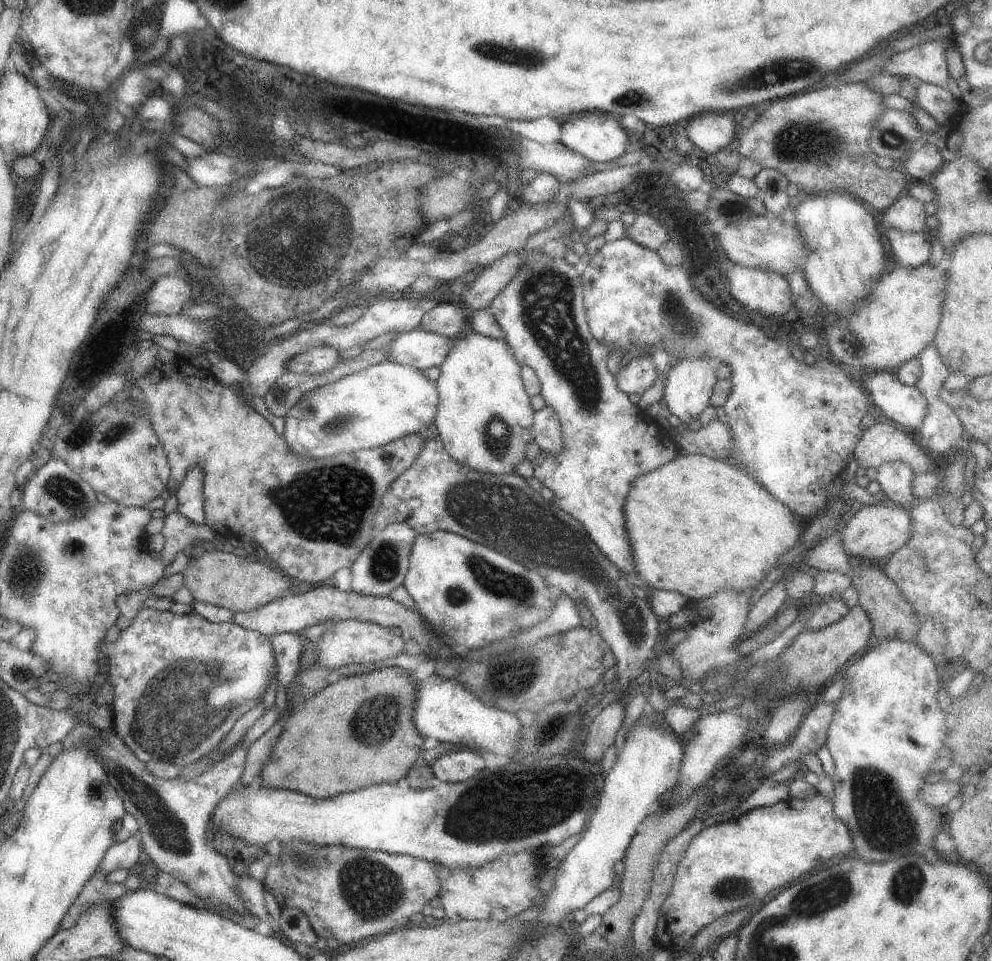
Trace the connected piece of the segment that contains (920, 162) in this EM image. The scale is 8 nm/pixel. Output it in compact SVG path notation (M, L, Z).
M925 145L916 151L911 151L909 158L897 161L897 170L900 170L911 182L925 182L935 172L942 168L944 160L933 145Z

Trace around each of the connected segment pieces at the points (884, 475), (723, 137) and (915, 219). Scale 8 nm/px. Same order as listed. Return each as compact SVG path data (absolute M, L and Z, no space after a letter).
M895 461L880 464L876 468L875 481L887 500L907 510L917 502L911 492L913 475L909 466Z
M711 111L687 119L685 136L707 154L732 146L737 127L732 114Z
M904 193L897 197L883 212L877 225L879 228L891 227L901 232L924 231L923 203Z

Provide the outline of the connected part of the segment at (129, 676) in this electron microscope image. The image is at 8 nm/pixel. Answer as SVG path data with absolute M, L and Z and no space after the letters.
M141 607L140 610L131 618L131 621L123 630L118 630L117 638L113 643L103 642L99 646L101 655L108 655L109 670L107 675L102 677L111 685L113 701L110 706L113 708L113 718L111 732L133 752L137 760L147 762L169 762L189 768L191 764L207 755L218 742L229 732L229 729L236 723L236 720L243 716L250 708L253 708L259 701L262 694L271 684L271 680L276 676L276 662L273 649L271 648L270 637L257 634L256 632L241 628L231 621L210 622L195 613L192 609L187 613L172 613L169 611L159 611L153 607Z

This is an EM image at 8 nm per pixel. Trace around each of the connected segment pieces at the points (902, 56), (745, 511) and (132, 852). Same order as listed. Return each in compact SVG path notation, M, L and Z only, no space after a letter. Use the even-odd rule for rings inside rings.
M952 39L915 42L885 62L884 66L885 69L901 68L901 74L914 82L944 86L948 80L946 53L951 47Z
M677 453L669 462L633 479L632 486L629 487L628 495L623 503L623 512L625 530L630 540L634 567L636 568L635 576L651 588L678 592L686 596L689 602L710 597L722 589L732 589L737 592L753 591L761 580L767 576L769 570L779 567L776 566L778 559L784 552L787 552L798 543L804 528L804 525L797 522L796 516L786 506L781 506L776 498L773 498L771 494L767 494L747 473L736 468L727 460L720 461L695 453L688 455Z
M137 833L131 834L127 840L119 844L111 844L95 870L97 876L106 878L111 870L117 870L117 868L129 871L140 858L143 858L141 851L141 842Z

